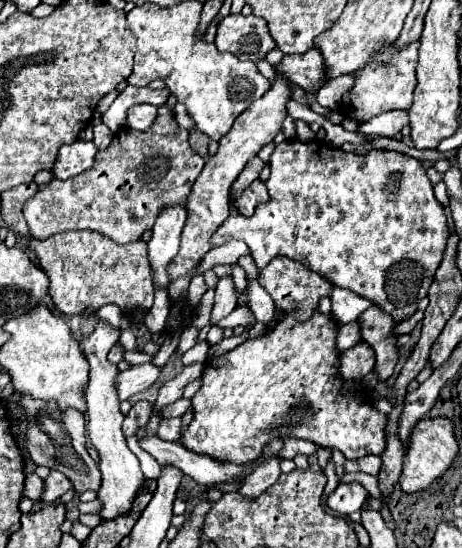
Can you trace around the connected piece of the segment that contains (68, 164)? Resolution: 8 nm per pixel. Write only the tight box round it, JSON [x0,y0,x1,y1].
[51,139,97,179]

